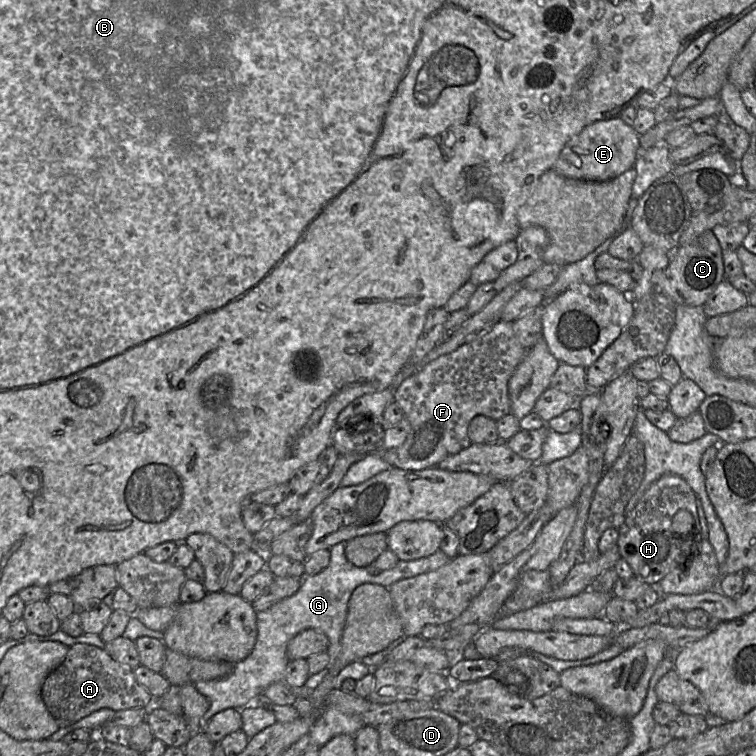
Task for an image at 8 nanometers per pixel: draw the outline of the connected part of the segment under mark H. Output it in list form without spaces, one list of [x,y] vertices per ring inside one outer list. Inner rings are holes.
[[[666,474],[654,481],[635,508],[627,513],[625,523],[620,527],[618,546],[622,558],[628,561],[637,578],[658,586],[673,569],[691,561],[691,547],[697,549],[702,542],[698,501],[686,480],[675,474]],[[681,509],[689,510],[694,516],[691,532],[679,534],[673,528],[674,517]]]

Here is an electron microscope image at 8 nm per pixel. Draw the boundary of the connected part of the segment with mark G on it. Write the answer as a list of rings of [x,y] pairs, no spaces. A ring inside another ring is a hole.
[[[339,542],[330,548],[331,557],[328,566],[318,574],[305,575],[295,594],[275,603],[267,610],[257,613],[258,635],[254,649],[244,660],[235,663],[230,675],[221,679],[195,683],[196,689],[209,701],[209,708],[202,716],[204,723],[225,709],[242,709],[257,703],[268,686],[284,681],[289,664],[288,644],[303,630],[315,629],[327,636],[329,641],[327,653],[331,664],[334,663],[341,652],[349,601],[357,586],[363,583],[377,583],[389,588],[401,579],[436,570],[453,559],[439,549],[420,559],[399,560],[393,568],[381,571],[372,564],[368,567],[353,565],[345,554],[346,542]]]

